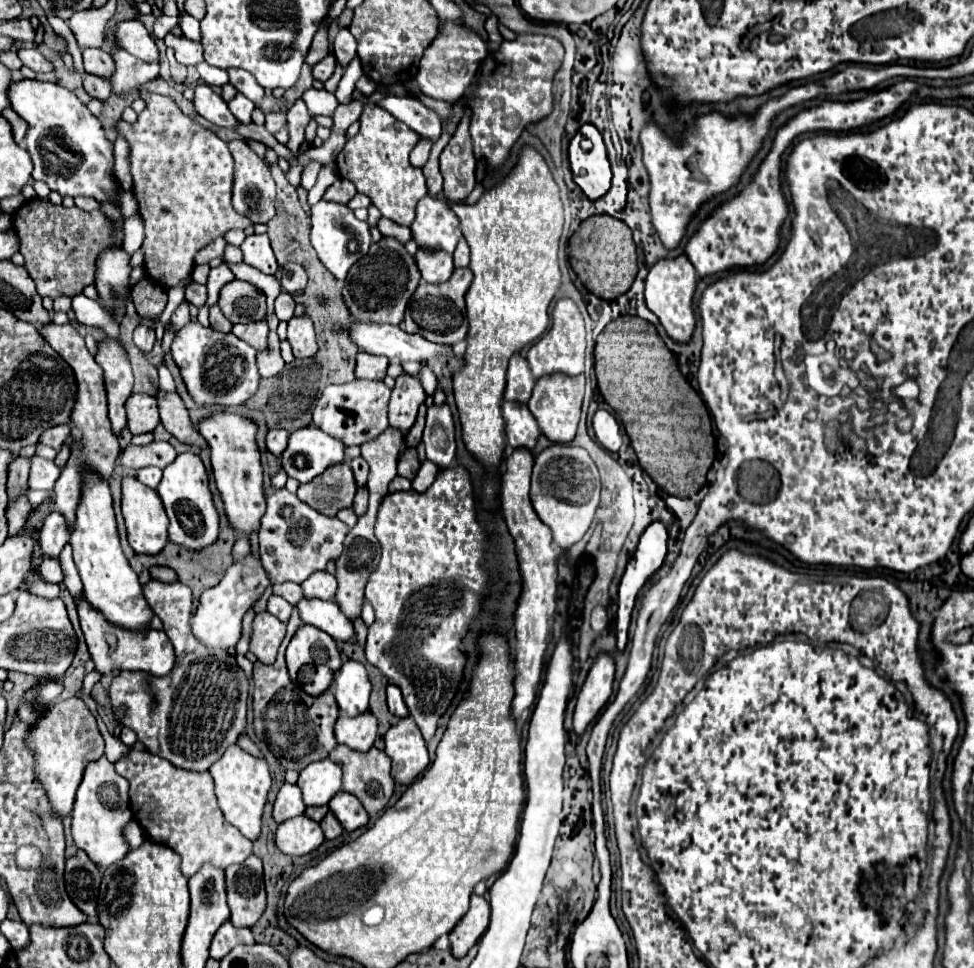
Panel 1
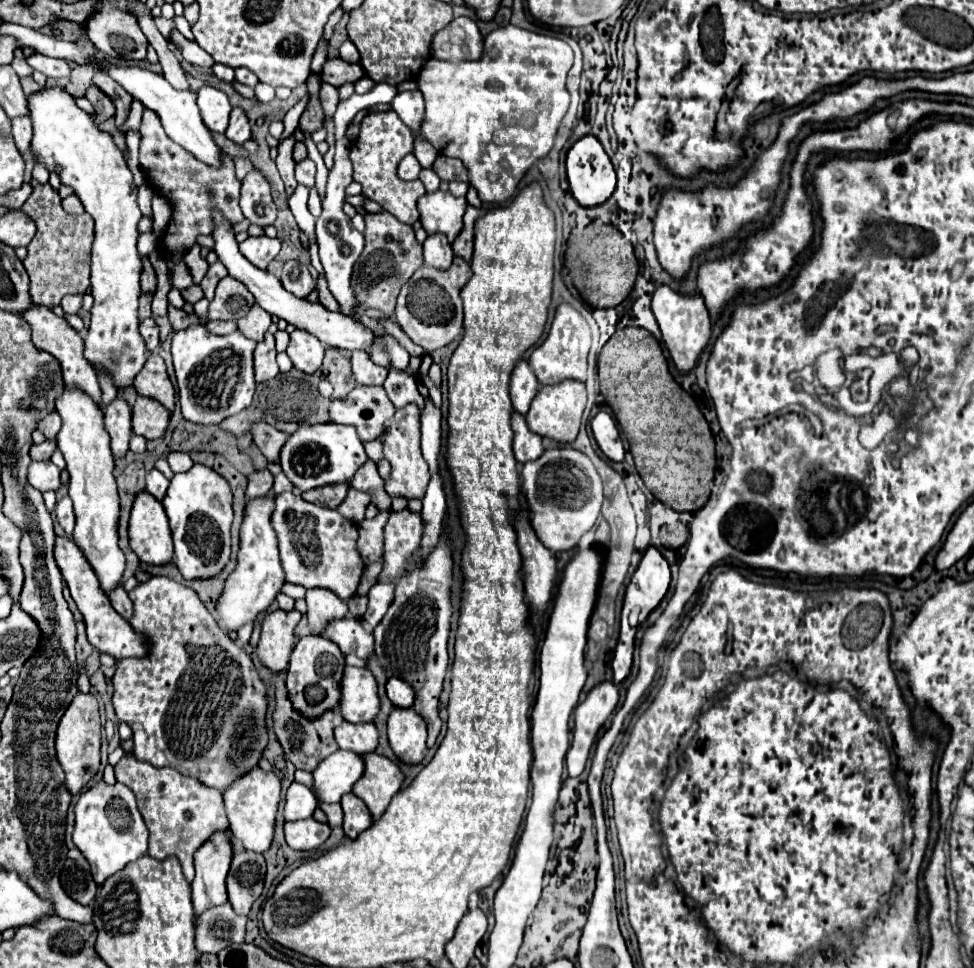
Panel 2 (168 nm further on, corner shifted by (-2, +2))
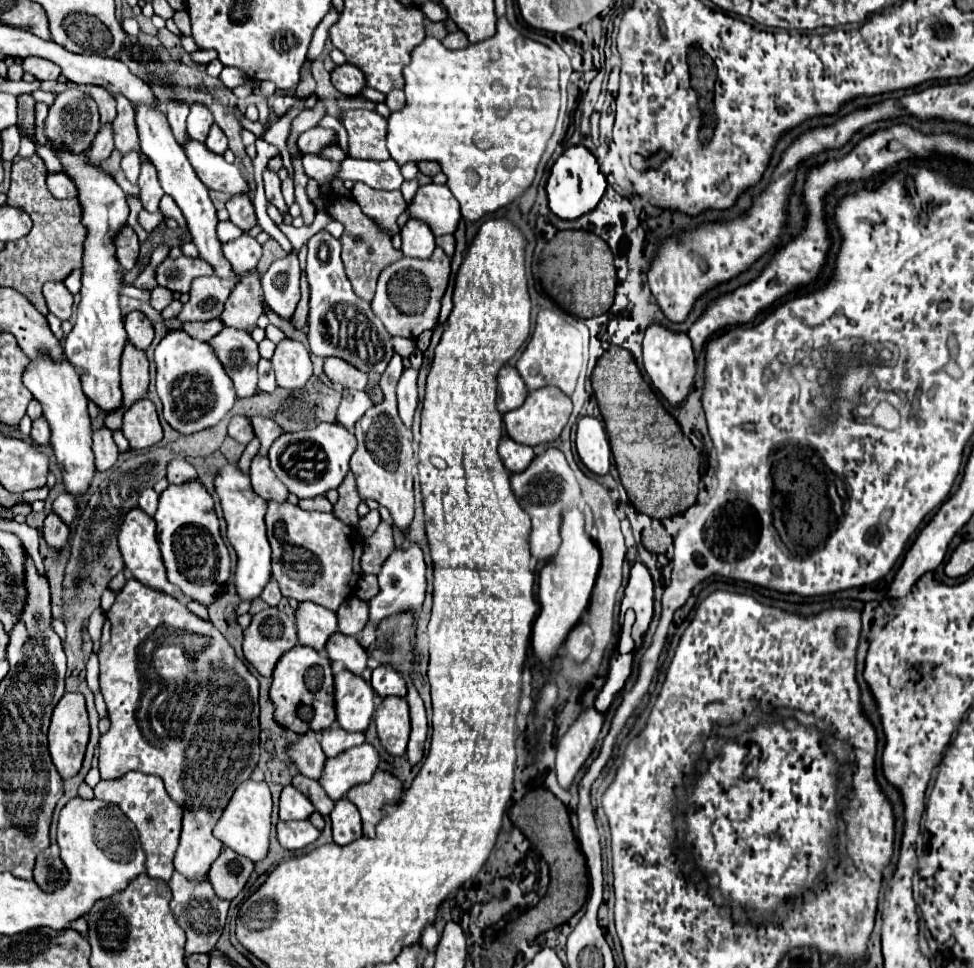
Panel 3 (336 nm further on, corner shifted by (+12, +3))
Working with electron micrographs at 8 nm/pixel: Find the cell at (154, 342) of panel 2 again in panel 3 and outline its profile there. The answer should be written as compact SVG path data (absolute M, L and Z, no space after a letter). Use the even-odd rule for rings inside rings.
M132 311L124 317L124 327L126 327L126 333L128 333L128 341L134 347L146 351L148 345L152 343L152 339L154 339L154 327L148 321L148 317L140 311Z

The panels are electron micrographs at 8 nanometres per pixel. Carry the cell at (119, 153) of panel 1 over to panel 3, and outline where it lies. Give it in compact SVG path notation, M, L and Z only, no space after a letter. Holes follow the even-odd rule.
M92 85L88 93L90 93L90 97L96 101L96 105L100 109L100 121L102 121L102 125L114 121L114 115L116 115L116 99L112 97L112 93L108 93L106 89L96 87L96 85Z

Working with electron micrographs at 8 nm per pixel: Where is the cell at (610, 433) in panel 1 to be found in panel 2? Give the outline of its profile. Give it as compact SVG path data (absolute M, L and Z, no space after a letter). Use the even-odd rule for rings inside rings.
M598 412L592 418L590 426L592 426L594 440L598 442L604 456L610 458L612 462L622 462L624 460L624 444L620 438L620 430L616 426L616 420L608 412Z

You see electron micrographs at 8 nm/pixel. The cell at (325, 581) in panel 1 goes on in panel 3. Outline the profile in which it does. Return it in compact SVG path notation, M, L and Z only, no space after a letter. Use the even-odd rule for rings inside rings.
M304 601L298 603L296 609L296 627L298 627L298 641L308 645L316 651L322 651L326 639L336 631L336 613L324 609L318 603Z

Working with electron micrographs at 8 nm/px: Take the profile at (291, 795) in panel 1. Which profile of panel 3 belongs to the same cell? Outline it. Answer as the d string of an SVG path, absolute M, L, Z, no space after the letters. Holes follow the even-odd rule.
M286 785L280 795L280 821L300 821L308 819L314 811L314 805L306 795L302 795L292 785Z

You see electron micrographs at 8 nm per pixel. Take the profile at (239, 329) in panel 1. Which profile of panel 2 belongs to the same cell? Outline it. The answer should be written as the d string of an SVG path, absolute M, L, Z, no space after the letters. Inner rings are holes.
M254 304L254 306L250 308L248 316L244 316L244 318L238 320L238 330L240 330L246 338L250 338L250 340L254 340L254 342L260 342L260 340L264 338L264 332L268 330L268 326L270 326L271 323L271 315L268 314L268 312L264 312L258 304Z

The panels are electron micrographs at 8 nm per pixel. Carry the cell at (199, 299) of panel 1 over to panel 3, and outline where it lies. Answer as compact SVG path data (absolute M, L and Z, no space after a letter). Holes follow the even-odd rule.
M156 287L152 289L152 299L150 299L150 305L156 309L156 311L162 311L164 307L168 307L170 303L174 301L174 293L166 287Z

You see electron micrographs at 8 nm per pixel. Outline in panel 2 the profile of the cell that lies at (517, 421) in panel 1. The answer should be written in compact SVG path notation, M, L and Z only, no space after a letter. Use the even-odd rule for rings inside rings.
M518 412L512 414L512 430L514 430L512 448L514 448L514 456L518 462L524 464L524 462L530 462L530 460L536 460L542 456L542 452L544 452L542 436L530 432L524 416Z

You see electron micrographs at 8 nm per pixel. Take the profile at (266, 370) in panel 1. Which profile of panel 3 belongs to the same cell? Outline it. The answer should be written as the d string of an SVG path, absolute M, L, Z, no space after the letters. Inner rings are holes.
M224 327L210 345L218 351L226 373L234 381L238 397L250 397L258 391L258 373L256 365L260 359L258 343L252 339L248 331L234 331L232 327Z

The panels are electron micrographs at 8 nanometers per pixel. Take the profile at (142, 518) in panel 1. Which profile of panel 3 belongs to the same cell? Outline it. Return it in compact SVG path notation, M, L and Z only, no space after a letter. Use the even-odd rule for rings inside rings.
M134 507L128 511L128 515L124 517L124 523L122 523L122 529L118 533L118 545L120 545L120 551L122 551L122 557L124 557L124 565L126 569L132 571L132 575L146 583L148 587L154 587L158 591L166 591L168 595L176 595L178 601L182 603L188 603L182 595L182 591L178 591L178 587L174 587L168 577L166 577L166 569L164 569L164 563L162 563L162 555L160 555L160 547L158 547L158 539L156 539L156 523L152 517L148 517L140 507Z

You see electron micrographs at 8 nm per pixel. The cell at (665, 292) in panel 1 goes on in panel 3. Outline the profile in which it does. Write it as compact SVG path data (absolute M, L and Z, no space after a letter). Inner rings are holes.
M652 323L646 329L642 349L644 349L644 369L646 369L652 385L672 405L678 405L680 401L684 401L690 387L692 387L694 373L696 373L696 355L694 355L690 337L686 333L682 333L682 331L672 331L670 327L664 327L660 323Z

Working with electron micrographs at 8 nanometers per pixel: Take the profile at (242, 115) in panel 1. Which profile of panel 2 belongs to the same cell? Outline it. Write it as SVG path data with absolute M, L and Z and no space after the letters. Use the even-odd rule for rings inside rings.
M234 108L230 114L230 126L226 130L226 138L234 144L244 144L250 140L250 124L246 118L246 112L242 108Z

